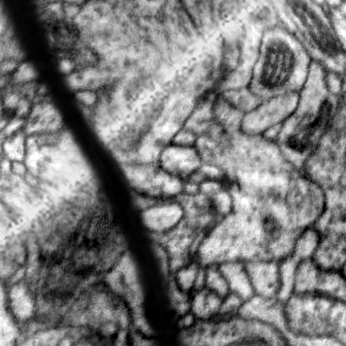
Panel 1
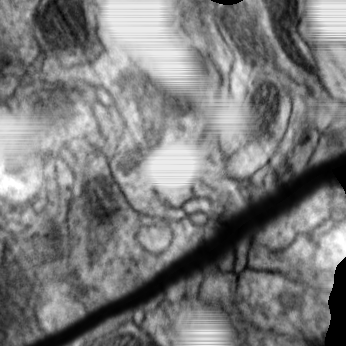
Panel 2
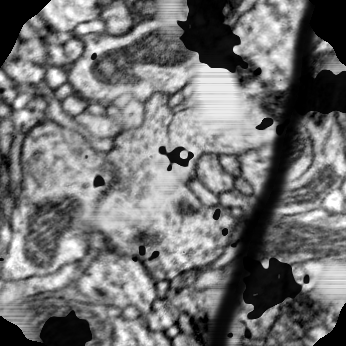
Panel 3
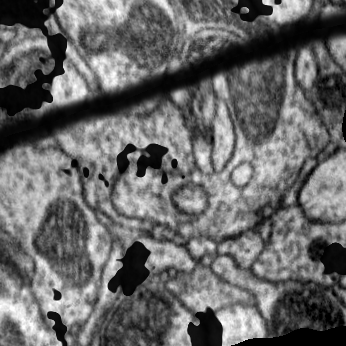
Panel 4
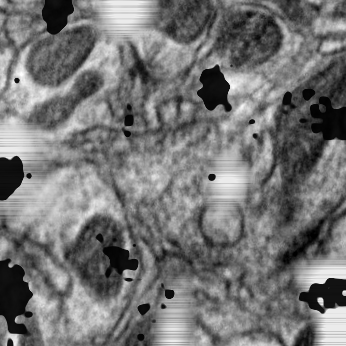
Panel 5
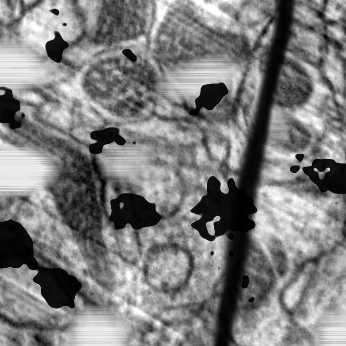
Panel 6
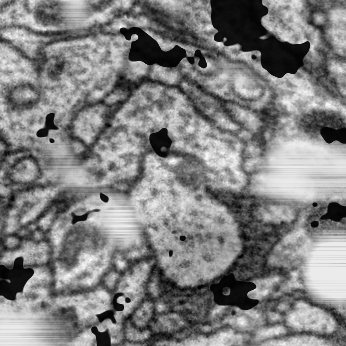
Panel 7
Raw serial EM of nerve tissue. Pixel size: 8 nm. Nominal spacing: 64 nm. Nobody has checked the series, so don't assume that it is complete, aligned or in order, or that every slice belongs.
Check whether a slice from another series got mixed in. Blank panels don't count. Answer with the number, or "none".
7

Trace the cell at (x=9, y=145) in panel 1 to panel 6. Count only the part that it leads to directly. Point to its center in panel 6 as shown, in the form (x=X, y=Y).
(x=331, y=147)

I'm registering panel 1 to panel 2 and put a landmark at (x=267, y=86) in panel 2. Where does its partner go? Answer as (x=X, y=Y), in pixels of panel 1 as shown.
(x=281, y=50)

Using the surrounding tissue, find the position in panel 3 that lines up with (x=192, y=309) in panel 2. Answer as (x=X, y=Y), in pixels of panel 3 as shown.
(x=162, y=344)

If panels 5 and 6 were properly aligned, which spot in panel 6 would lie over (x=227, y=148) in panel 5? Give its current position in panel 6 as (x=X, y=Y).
(x=157, y=193)

